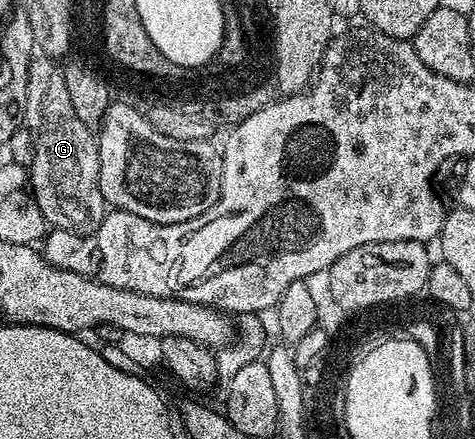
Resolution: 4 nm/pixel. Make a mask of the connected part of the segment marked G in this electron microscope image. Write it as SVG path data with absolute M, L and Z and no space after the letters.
M33 58L22 94L26 98L23 127L34 142L30 189L44 221L79 236L88 236L106 215L100 189L100 146L93 129L74 114L61 65L52 58Z

